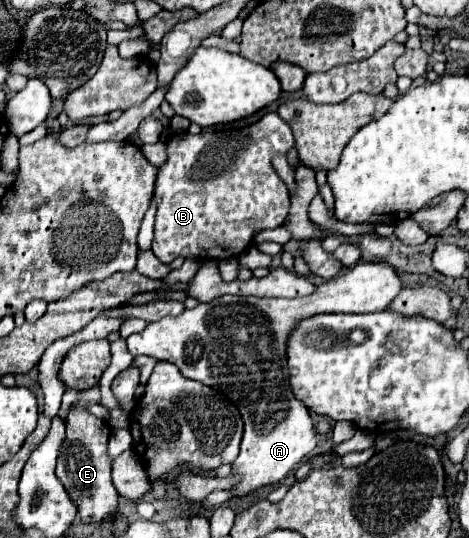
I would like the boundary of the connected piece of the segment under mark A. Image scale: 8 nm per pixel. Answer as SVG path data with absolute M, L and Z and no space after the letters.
M358 262L356 266L344 270L340 276L326 280L316 286L316 290L308 296L300 298L258 298L258 296L218 296L210 302L202 302L196 308L184 310L180 316L166 316L162 320L150 322L142 332L126 338L128 352L132 356L152 356L156 360L172 362L180 368L186 378L198 380L202 384L212 386L214 390L228 396L240 410L244 420L244 438L240 444L240 454L232 464L232 474L238 476L238 484L234 484L228 492L234 498L248 496L264 486L278 484L284 480L304 456L312 452L316 446L316 430L310 418L308 408L294 396L288 374L288 340L292 330L306 318L318 314L368 314L386 310L388 304L402 290L402 282L396 270L386 262Z

